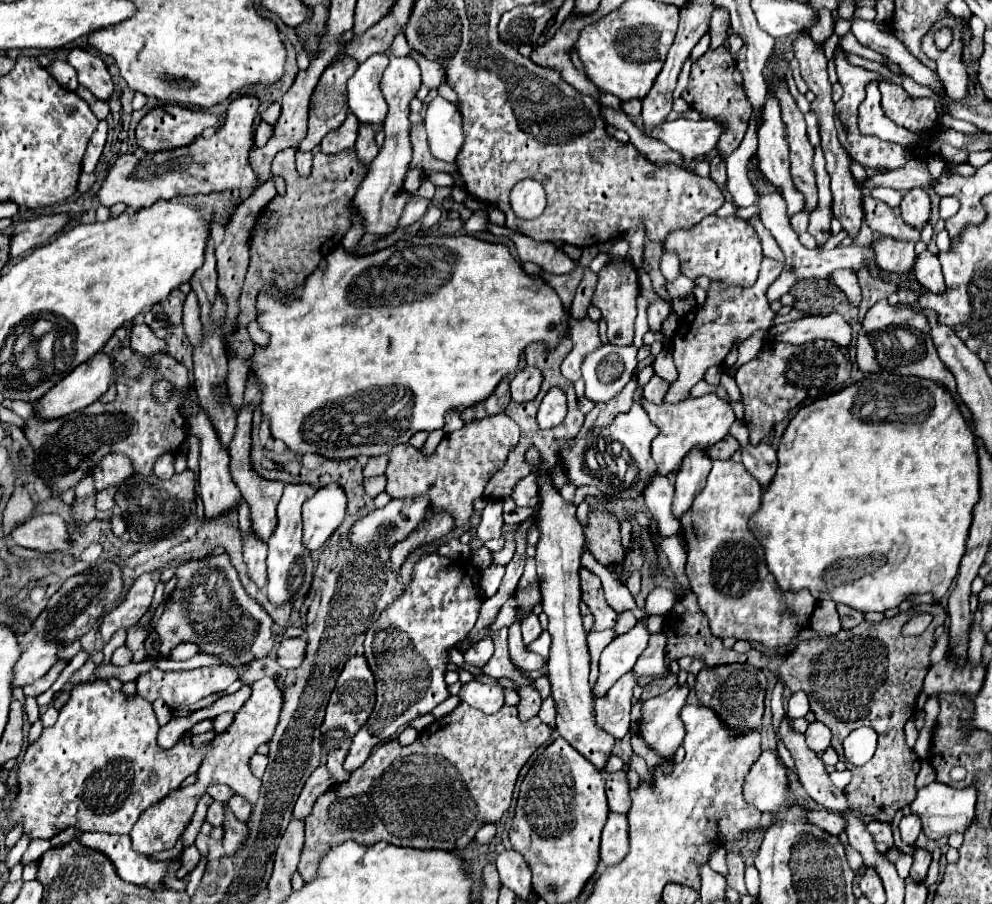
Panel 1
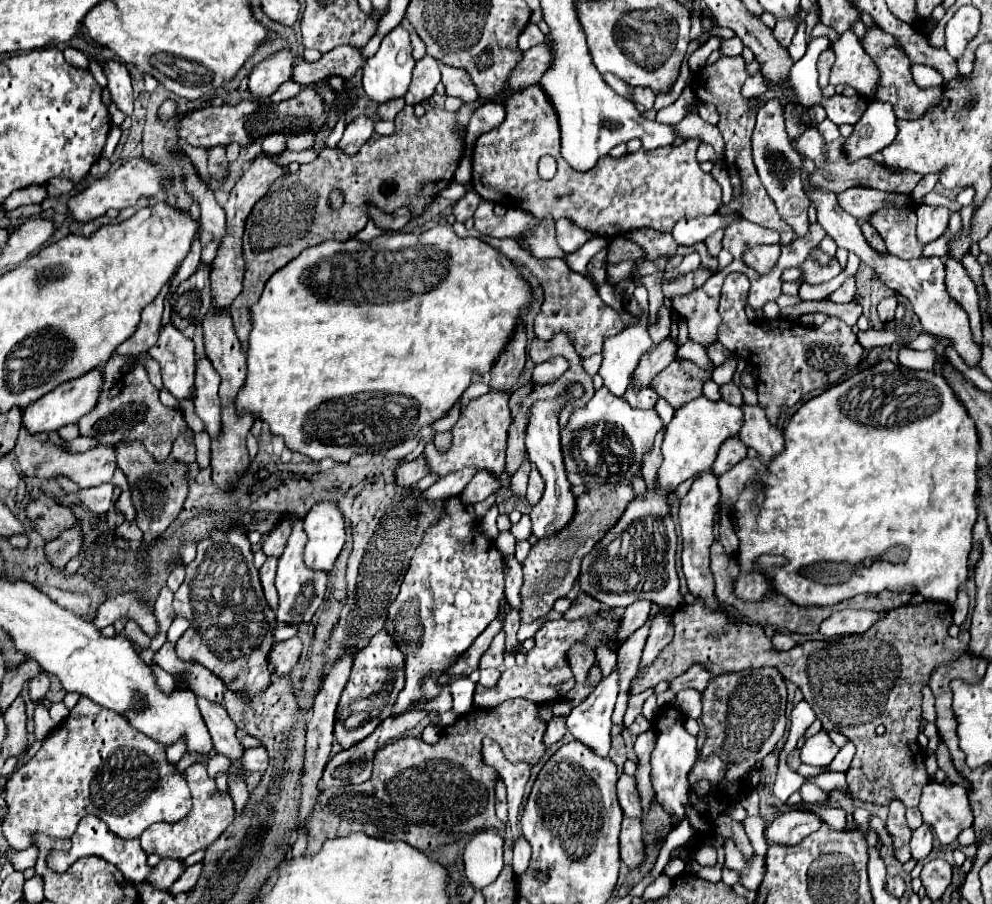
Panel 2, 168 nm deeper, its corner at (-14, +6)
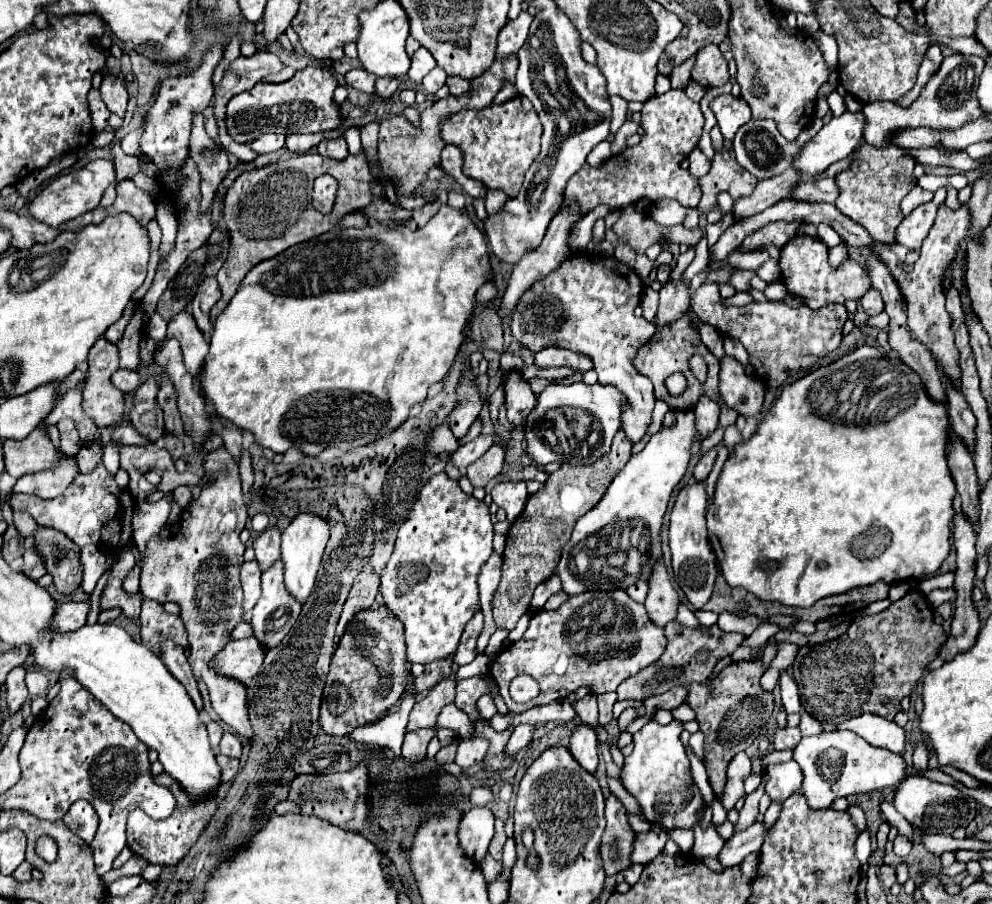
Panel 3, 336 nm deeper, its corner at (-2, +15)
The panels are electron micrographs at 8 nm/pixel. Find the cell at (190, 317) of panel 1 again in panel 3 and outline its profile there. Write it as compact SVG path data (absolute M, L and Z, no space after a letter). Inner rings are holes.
M196 114L192 120L192 134L190 134L190 158L202 172L202 202L200 208L206 210L212 204L214 192L218 190L220 182L228 174L228 154L226 150L216 144L204 130L204 116Z

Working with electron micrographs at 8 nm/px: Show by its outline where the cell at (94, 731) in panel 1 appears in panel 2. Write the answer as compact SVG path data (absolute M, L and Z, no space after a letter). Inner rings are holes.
M80 697L68 719L48 735L40 751L14 771L6 783L4 799L8 805L8 815L2 821L2 833L12 849L30 847L34 843L34 835L40 833L68 839L76 831L80 819L86 815L100 817L108 829L120 837L140 837L142 831L152 823L180 821L192 807L186 775L168 761L166 745L150 741L150 737L130 727L126 717L114 713L112 709L102 709L102 705L94 705L94 701L88 697Z

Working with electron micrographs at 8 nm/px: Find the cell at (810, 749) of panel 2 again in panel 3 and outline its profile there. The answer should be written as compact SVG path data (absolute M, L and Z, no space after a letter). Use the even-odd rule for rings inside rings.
M850 730L822 732L818 736L802 738L794 748L794 760L802 768L802 794L812 810L828 810L840 796L894 788L904 778L906 770L900 754L894 754L886 748L874 748Z

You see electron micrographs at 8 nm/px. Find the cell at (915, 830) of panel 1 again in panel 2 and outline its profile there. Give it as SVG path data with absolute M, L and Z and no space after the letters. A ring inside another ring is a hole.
M924 823L922 827L912 831L910 849L912 849L912 857L916 857L916 859L924 859L932 851L932 829L930 829L930 825Z

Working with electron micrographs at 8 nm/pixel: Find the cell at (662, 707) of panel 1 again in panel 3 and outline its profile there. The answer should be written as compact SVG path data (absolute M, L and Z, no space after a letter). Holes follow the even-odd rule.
M674 720L668 726L646 724L640 732L634 734L634 752L624 760L620 780L624 788L638 800L638 806L650 824L658 824L666 830L672 828L694 830L694 846L687 856L697 860L716 858L718 852L722 850L724 840L712 824L708 824L708 828L700 826L704 798L692 780L690 760L686 756L684 744L680 742L680 734L682 724L678 720Z

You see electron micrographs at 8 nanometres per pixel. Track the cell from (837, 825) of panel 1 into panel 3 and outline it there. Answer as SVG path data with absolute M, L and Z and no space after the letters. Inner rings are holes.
M756 822L752 824L750 828L746 830L740 830L732 836L732 840L728 840L722 848L722 852L718 854L718 862L724 866L724 868L732 868L732 866L740 866L742 860L750 854L750 852L756 852L762 842L766 838L766 830L762 826L762 822Z

